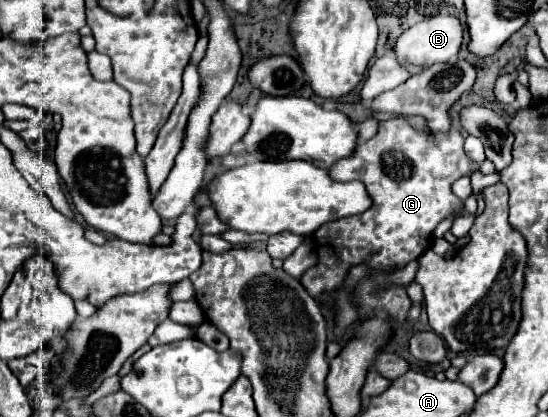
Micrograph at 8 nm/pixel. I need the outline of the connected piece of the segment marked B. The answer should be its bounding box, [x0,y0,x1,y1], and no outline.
[396,16,464,68]

